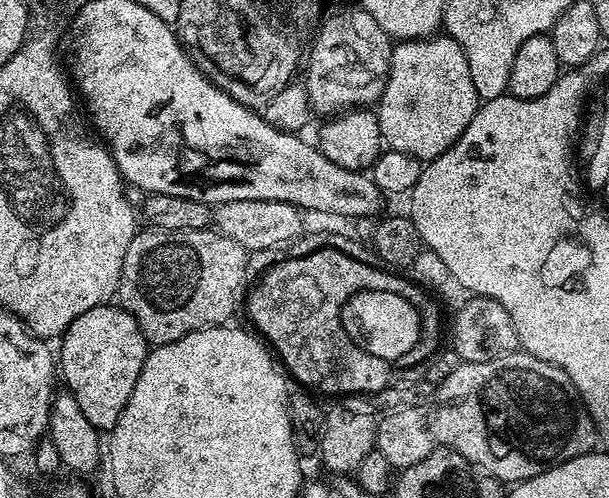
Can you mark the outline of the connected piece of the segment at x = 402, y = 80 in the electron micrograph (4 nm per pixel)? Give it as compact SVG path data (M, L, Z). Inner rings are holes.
M434 35L423 41L394 44L387 83L375 112L382 142L388 148L428 163L453 148L463 131L467 131L467 123L476 115L478 104L463 47L453 37Z

